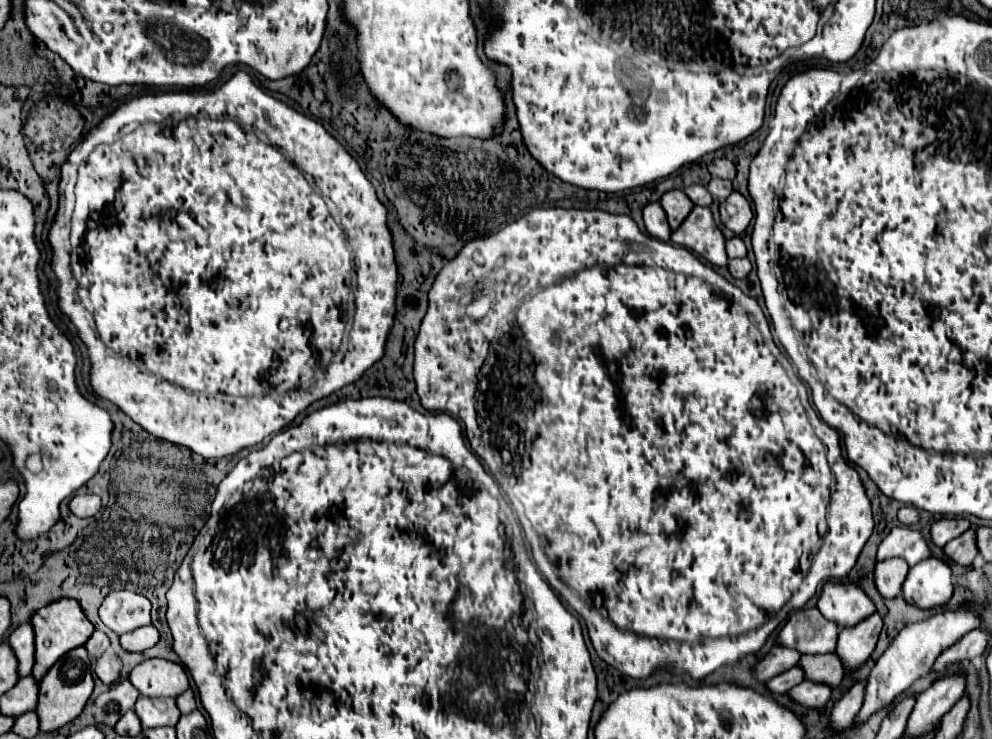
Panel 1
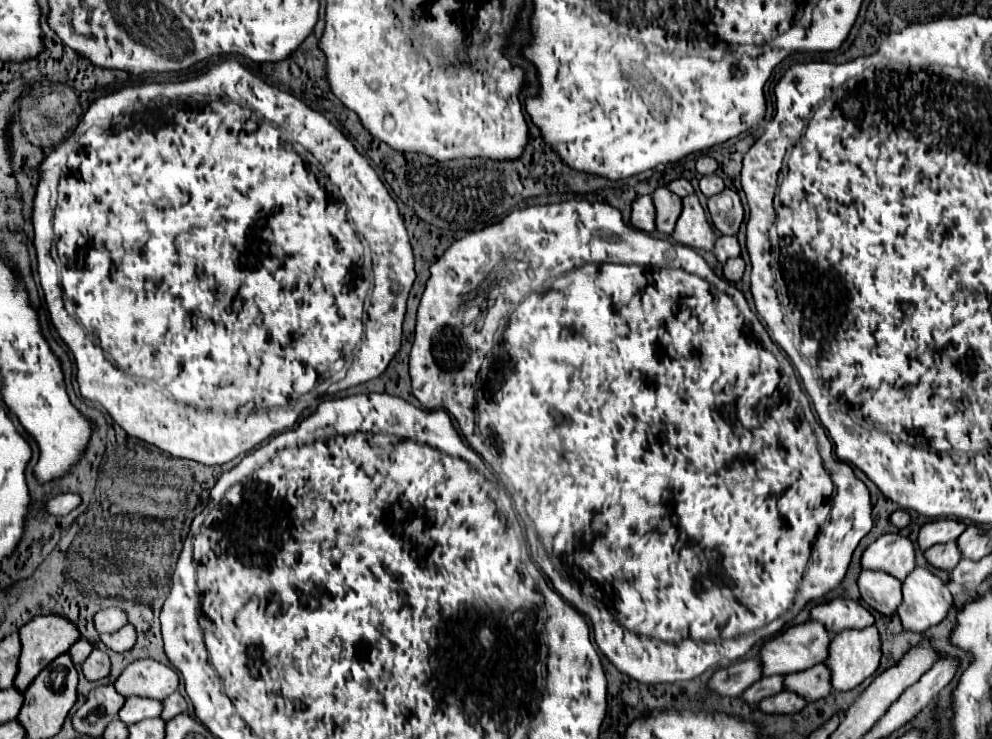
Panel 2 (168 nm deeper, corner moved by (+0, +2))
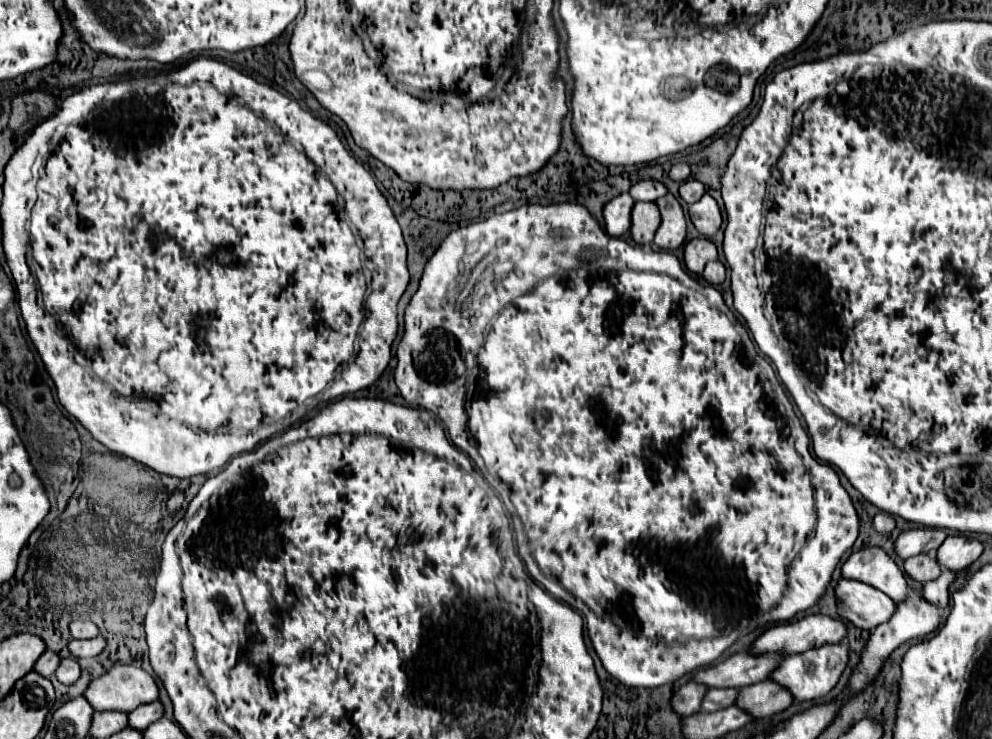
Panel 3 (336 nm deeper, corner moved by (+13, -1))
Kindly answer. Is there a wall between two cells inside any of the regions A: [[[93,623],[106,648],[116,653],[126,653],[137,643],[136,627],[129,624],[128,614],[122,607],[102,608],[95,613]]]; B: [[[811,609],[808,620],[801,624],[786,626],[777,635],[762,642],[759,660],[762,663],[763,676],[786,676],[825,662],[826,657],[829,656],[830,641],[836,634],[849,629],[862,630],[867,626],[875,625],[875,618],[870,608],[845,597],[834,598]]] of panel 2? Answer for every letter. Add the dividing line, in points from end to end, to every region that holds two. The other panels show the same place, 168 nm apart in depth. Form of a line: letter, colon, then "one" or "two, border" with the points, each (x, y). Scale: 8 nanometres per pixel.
A: two, border (128, 623), (126, 622), (115, 631), (100, 634)
B: two, border (809, 619), (820, 622), (831, 637)

